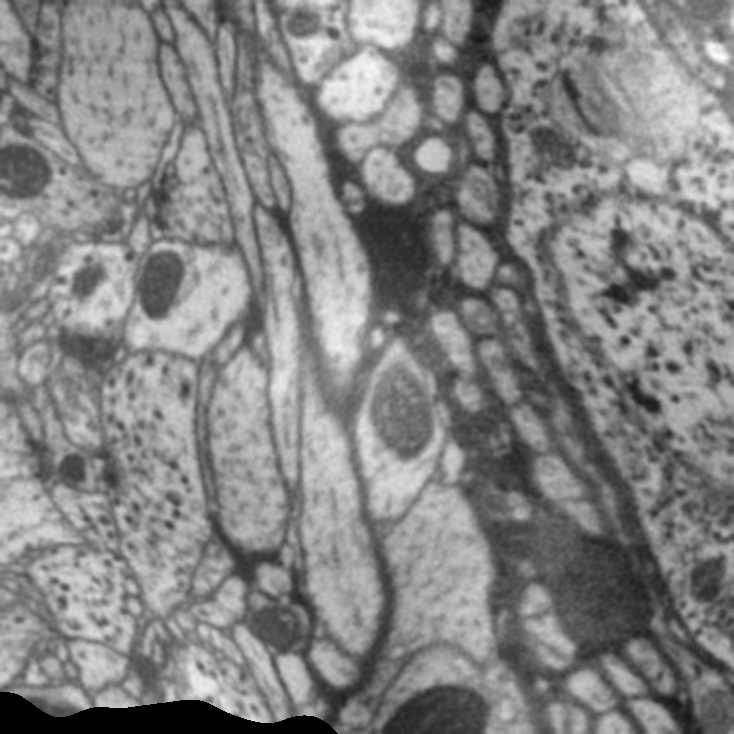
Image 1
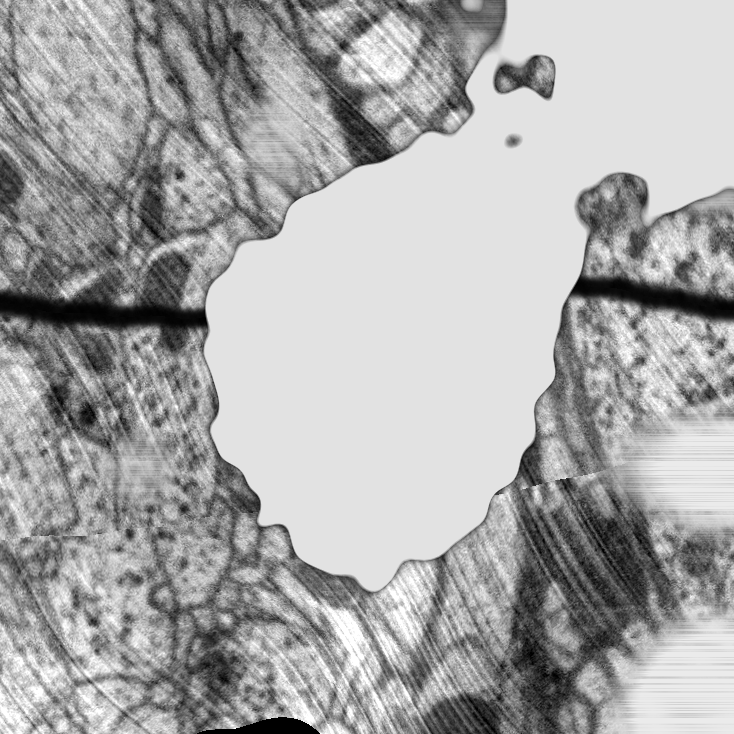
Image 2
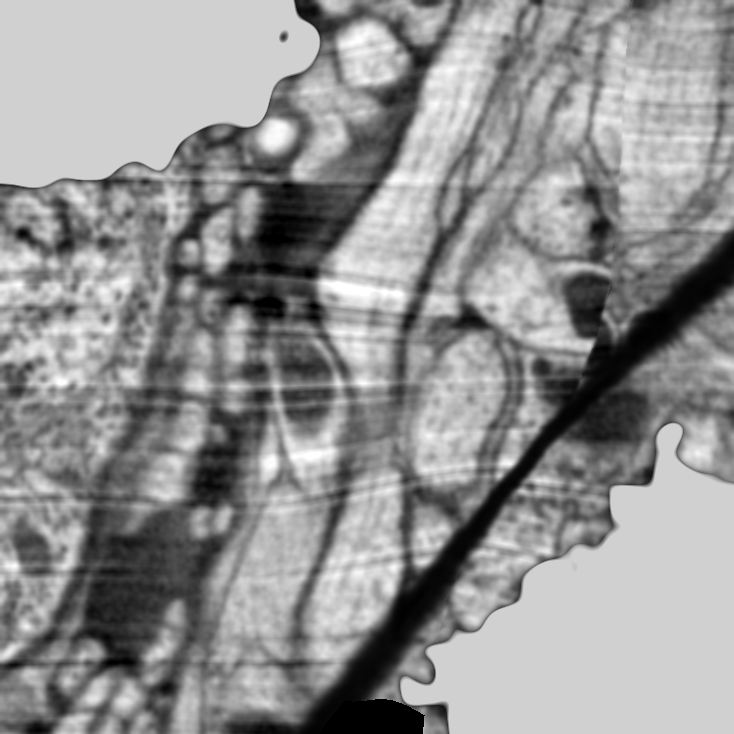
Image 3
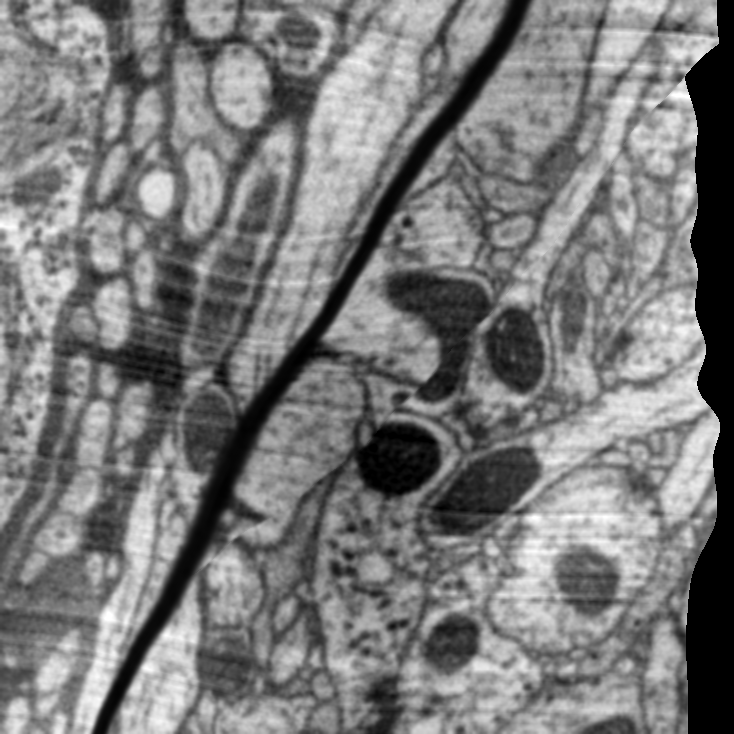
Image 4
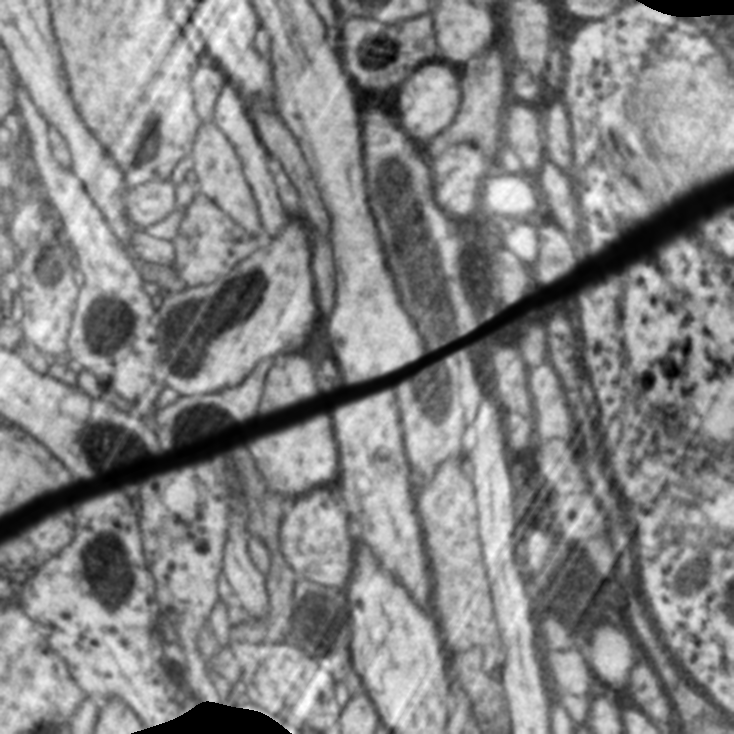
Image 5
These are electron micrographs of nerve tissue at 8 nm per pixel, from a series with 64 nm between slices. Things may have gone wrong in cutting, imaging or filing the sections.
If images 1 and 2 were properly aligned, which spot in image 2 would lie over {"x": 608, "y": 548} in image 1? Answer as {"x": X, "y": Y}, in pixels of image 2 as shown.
{"x": 609, "y": 530}

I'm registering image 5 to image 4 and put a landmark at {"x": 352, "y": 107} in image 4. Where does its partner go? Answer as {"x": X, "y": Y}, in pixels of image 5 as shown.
{"x": 326, "y": 111}

